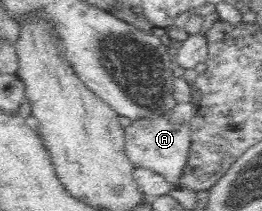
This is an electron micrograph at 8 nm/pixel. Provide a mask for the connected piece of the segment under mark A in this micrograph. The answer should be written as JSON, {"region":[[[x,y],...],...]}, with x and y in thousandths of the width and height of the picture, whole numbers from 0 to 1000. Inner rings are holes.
{"region":[[[748,483],[672,488],[656,521],[611,550],[511,569],[473,607],[477,725],[511,791],[557,796],[622,834],[641,877],[679,891],[687,834],[721,739],[725,578],[748,540]]]}

